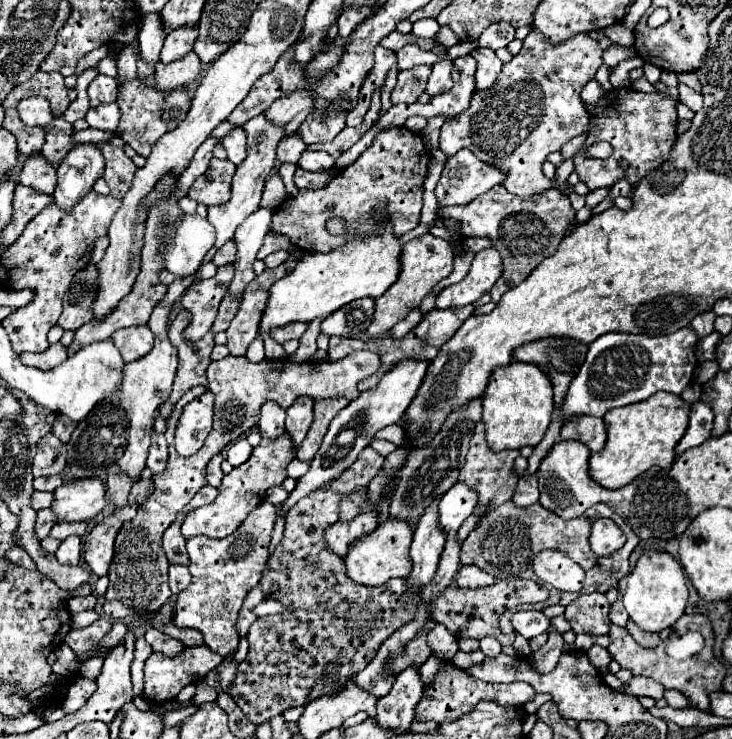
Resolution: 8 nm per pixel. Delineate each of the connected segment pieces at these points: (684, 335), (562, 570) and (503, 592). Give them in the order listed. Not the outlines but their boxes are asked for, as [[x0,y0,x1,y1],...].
[[564,326,700,418],[534,550,584,592],[434,578,548,646]]

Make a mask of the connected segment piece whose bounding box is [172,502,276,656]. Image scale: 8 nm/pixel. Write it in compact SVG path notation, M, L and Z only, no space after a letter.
M262 502L250 512L250 516L226 538L212 540L208 536L194 536L186 542L190 556L190 586L178 594L172 624L178 628L194 628L204 634L204 642L220 656L230 656L238 650L240 634L236 630L238 610L246 594L258 586L262 568L266 568L268 544L276 522L276 508L270 502Z

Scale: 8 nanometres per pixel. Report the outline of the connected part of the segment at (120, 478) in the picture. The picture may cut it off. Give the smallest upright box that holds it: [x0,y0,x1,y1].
[106,472,134,510]

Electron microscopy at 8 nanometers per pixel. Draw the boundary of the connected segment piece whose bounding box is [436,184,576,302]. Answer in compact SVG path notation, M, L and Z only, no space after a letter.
M498 184L466 206L438 208L436 216L440 220L456 220L462 236L488 238L492 242L492 248L502 254L502 276L490 290L492 300L498 302L504 292L518 286L542 260L556 252L568 224L572 224L576 218L576 210L568 202L568 196L556 188L544 190L542 194L534 196L514 196Z

